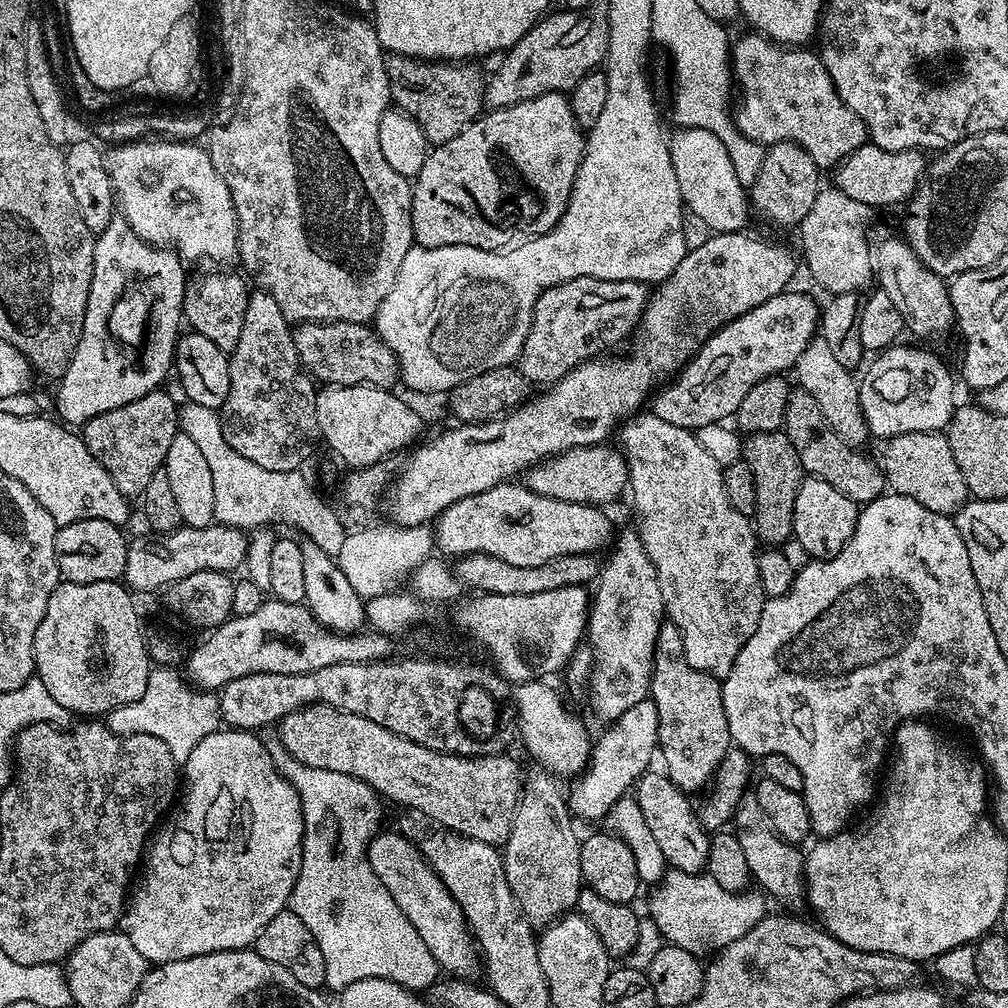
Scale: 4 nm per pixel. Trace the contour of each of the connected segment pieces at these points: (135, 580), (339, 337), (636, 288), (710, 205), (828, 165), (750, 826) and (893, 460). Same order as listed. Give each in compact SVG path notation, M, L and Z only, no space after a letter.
M213 522L207 524L205 528L189 528L187 526L181 526L176 529L174 532L170 532L164 535L161 535L159 538L152 538L156 540L132 540L128 546L128 553L126 554L126 568L124 570L124 575L122 577L123 583L127 585L133 593L139 594L139 592L152 592L155 588L160 588L160 590L167 589L168 585L178 582L182 578L188 577L190 574L198 574L198 570L214 570L215 572L227 572L229 574L235 573L235 568L238 569L245 563L247 558L247 548L248 548L248 539L249 537L245 535L241 529L232 528L229 525L219 524Z
M332 320L329 324L298 324L292 328L292 338L304 371L321 385L377 384L380 388L391 389L392 383L400 380L400 363L396 355L386 342L382 342L375 327L368 324L341 320Z
M589 276L547 288L538 298L532 315L532 329L518 361L520 373L528 379L529 385L551 386L585 360L597 359L601 354L607 353L604 352L607 348L618 347L624 339L627 341L637 331L649 295L649 285L641 284L638 280L599 280Z
M680 128L669 139L684 205L713 233L743 231L752 207L747 187L738 178L725 143L716 134L701 128Z
M759 34L748 35L752 36L742 37L730 48L732 75L738 85L734 119L743 136L749 136L751 140L765 146L787 140L794 142L802 146L810 154L810 158L814 158L821 170L835 169L847 156L869 143L868 127L864 125L862 118L858 118L858 114L854 114L854 110L850 110L850 106L846 106L846 102L842 102L830 74L824 69L824 64L815 51L807 52L809 49L804 46L775 44L767 36Z
M745 798L740 801L734 817L734 831L739 844L750 866L750 874L753 881L769 897L781 900L784 904L800 904L806 900L806 881L804 878L804 857L803 851L795 844L786 842L774 830L770 818L766 818L766 810L758 806L754 798Z
M943 431L898 434L885 444L888 445L884 448L884 460L882 459L884 482L895 495L914 498L914 502L922 502L926 510L934 510L947 517L951 517L963 504L968 503L970 493L966 478L962 478L962 470L958 470L958 462L954 462L954 450L950 450L950 442Z

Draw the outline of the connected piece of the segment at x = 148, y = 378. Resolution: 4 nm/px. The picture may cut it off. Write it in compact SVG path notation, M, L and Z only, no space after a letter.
M114 218L110 222L110 226L106 226L104 233L96 237L96 245L94 246L94 278L90 282L90 298L86 306L86 318L82 326L82 338L78 342L74 358L70 358L68 368L64 371L64 375L59 381L59 384L61 383L60 389L56 392L57 414L55 413L55 415L65 425L76 426L72 424L77 424L77 426L83 426L88 421L93 420L98 414L109 412L110 410L118 410L118 406L126 406L130 402L138 402L138 398L157 391L163 385L160 383L167 378L168 372L170 376L176 359L176 341L182 335L180 324L182 325L184 314L184 290L186 287L184 268L186 268L185 263L176 255L175 251L169 250L164 246L153 246L144 240L138 239L122 218Z

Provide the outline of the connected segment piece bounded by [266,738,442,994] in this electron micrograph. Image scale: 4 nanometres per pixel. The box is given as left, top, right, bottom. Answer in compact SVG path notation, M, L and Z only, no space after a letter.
M272 738L272 741L269 739L266 747L276 763L276 769L296 787L304 815L307 843L316 844L317 850L320 851L314 853L312 857L309 855L306 864L307 867L309 864L312 868L324 868L324 872L301 871L292 891L290 910L298 914L298 918L302 918L310 934L314 934L314 942L318 942L318 950L322 950L322 958L326 962L325 985L329 989L332 987L333 993L339 994L346 986L360 982L362 978L386 978L390 982L401 984L404 988L431 989L441 975L441 968L422 942L421 935L414 930L410 919L398 914L397 903L394 902L389 891L382 886L382 882L375 877L368 861L368 844L381 827L379 826L381 797L357 776L300 764L282 747L279 739Z

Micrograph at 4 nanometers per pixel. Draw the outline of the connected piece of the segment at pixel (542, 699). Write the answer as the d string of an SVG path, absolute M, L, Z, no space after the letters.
M543 679L528 680L524 684L517 684L514 688L514 703L518 721L518 736L524 739L528 752L537 760L539 767L544 770L551 769L557 777L579 777L588 767L589 753L576 752L573 756L564 757L562 753L552 753L552 748L585 748L593 747L593 737L588 737L584 724L564 705L564 700L551 688L544 684Z

